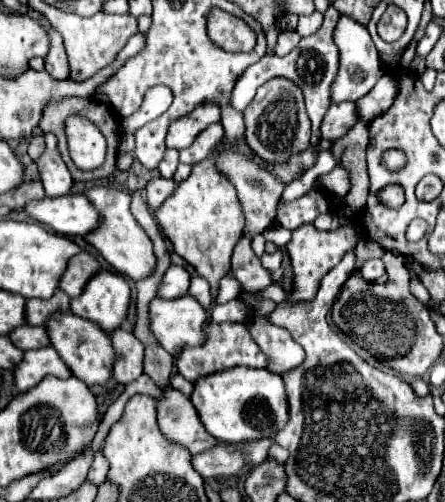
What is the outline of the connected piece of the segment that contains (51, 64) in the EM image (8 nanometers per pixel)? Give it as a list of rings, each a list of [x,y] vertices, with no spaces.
[[[40,16],[40,26],[48,32],[50,36],[50,50],[44,58],[44,64],[46,64],[46,72],[52,76],[52,78],[58,78],[58,80],[66,80],[68,74],[70,74],[70,68],[68,68],[68,62],[66,62],[66,52],[64,52],[64,46],[62,46],[62,36],[50,26],[50,22]]]

